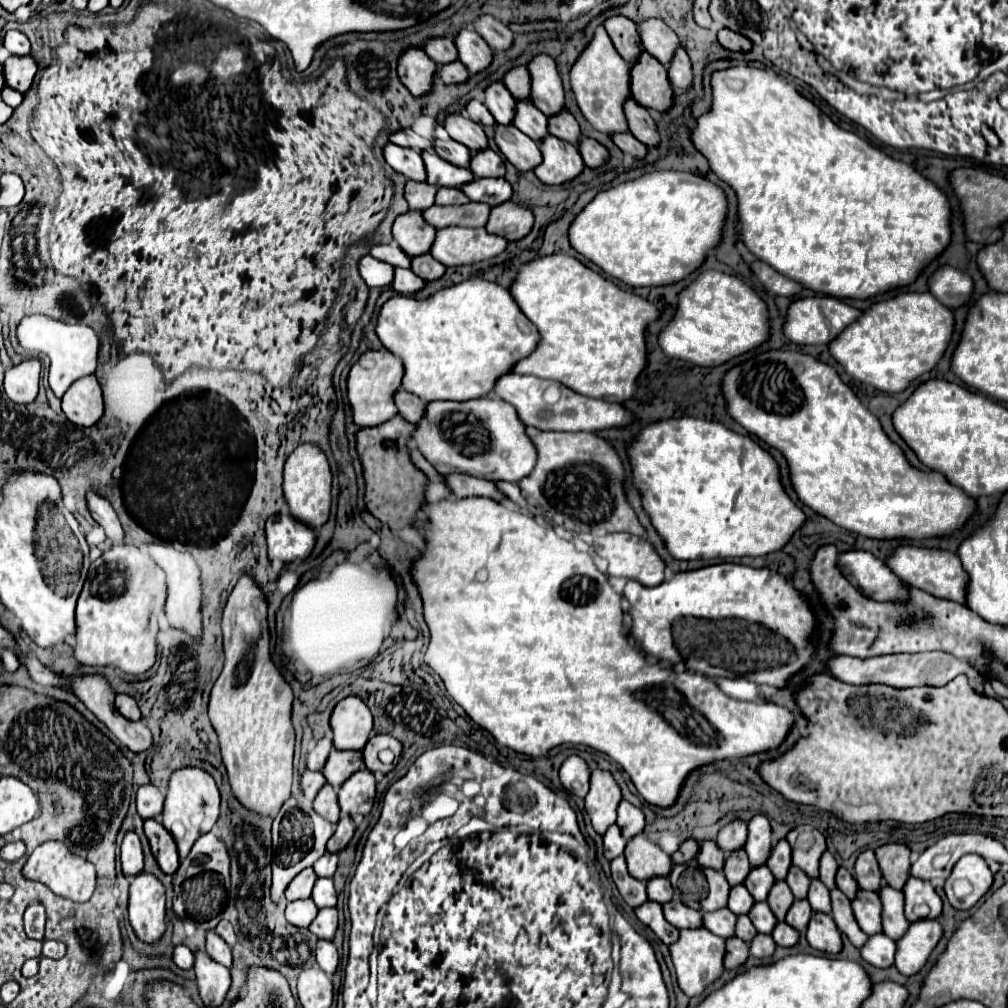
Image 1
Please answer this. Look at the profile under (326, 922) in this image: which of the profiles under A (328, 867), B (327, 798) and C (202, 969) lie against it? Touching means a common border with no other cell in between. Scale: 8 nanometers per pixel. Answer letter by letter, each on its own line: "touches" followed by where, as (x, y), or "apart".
A: apart
B: apart
C: apart

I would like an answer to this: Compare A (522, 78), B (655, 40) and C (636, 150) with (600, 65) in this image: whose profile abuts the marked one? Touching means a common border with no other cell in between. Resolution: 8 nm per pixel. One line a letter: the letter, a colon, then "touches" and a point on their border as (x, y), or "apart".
A: apart
B: apart
C: touches (619, 132)

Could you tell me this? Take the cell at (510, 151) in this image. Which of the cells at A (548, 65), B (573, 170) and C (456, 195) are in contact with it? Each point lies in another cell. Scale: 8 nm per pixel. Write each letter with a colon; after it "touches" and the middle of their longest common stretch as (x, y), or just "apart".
A: apart
B: touches (541, 156)
C: apart

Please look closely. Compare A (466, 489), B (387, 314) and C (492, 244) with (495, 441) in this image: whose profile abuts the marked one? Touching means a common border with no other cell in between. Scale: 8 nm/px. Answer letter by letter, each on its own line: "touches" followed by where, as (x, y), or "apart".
A: touches (466, 474)
B: touches (460, 400)
C: apart

